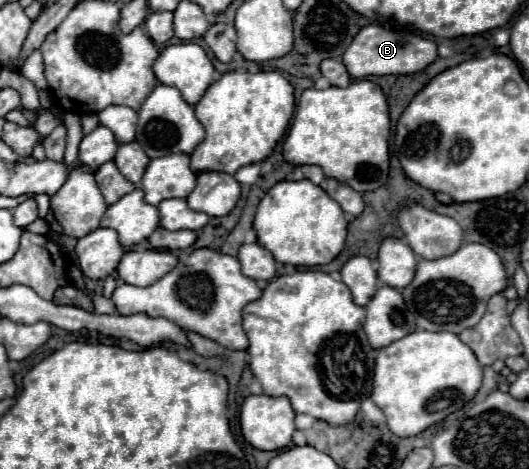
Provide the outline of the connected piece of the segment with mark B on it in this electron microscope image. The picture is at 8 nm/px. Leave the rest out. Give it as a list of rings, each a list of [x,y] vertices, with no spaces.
[[[369,24],[359,30],[349,48],[343,54],[343,64],[353,78],[365,76],[385,76],[385,74],[415,74],[425,70],[437,58],[435,40],[423,38],[413,30],[389,30],[381,24]]]

